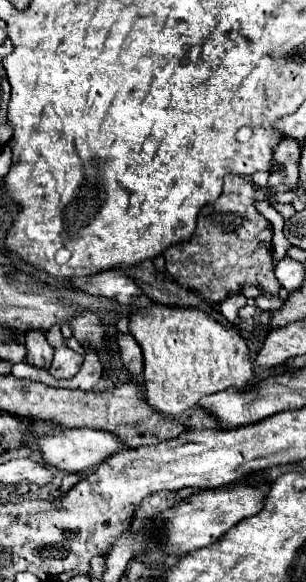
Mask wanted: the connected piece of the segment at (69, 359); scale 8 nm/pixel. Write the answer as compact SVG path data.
M54 325L46 334L47 340L54 348L52 367L50 367L50 375L58 377L58 379L70 379L80 371L82 365L82 355L78 355L76 351L72 351L64 343L60 327Z

